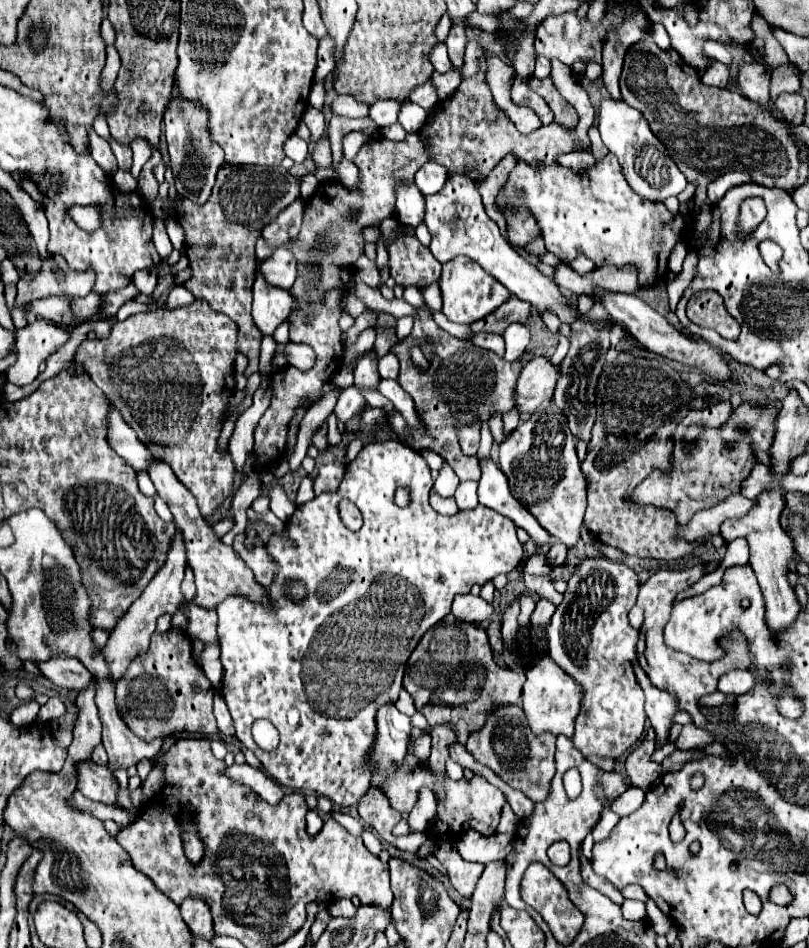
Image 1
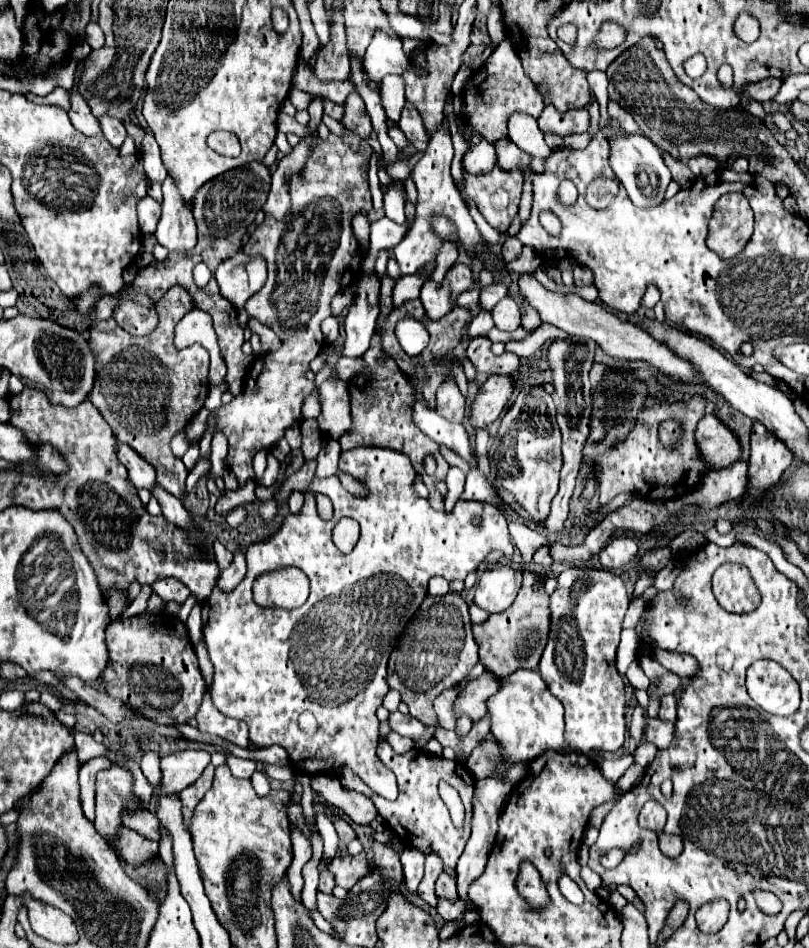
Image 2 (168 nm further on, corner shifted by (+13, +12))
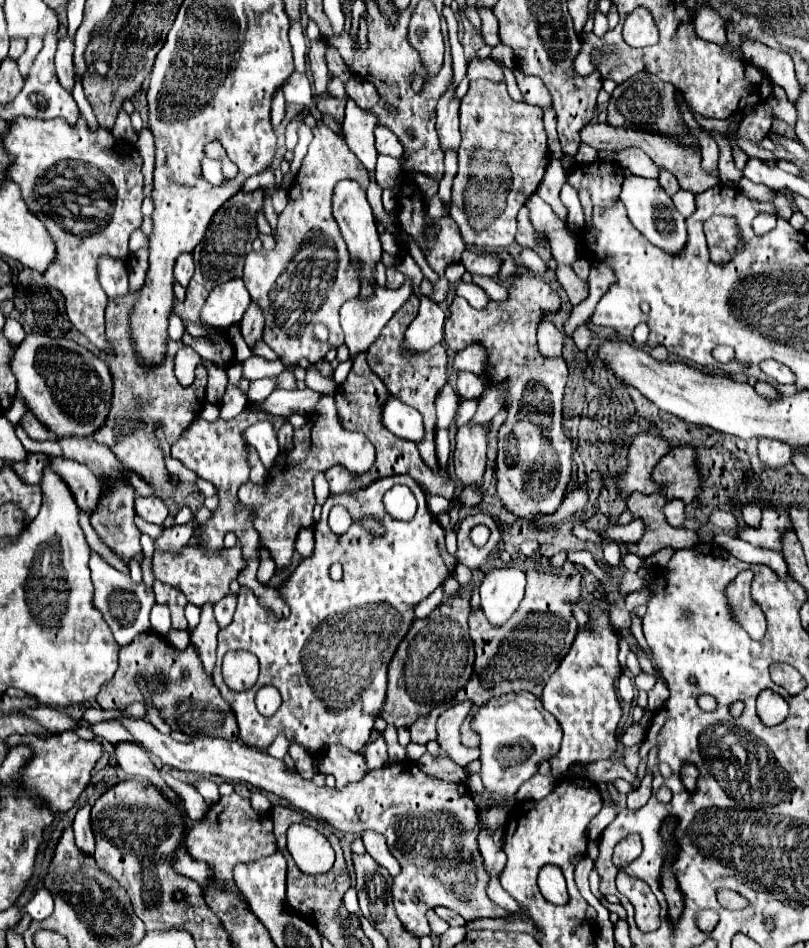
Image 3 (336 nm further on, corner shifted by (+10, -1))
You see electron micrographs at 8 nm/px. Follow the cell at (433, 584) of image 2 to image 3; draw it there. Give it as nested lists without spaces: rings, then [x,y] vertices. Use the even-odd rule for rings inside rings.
[[[440,585],[422,604],[418,604],[414,608],[414,618],[426,618],[442,602],[442,598],[444,598],[444,590],[442,590],[442,585]]]

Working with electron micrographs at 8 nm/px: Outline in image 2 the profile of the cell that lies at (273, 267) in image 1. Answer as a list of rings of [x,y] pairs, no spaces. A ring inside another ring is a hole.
[[[239,251],[219,265],[215,279],[221,295],[235,307],[243,307],[245,301],[265,285],[267,261],[263,255],[247,255]]]

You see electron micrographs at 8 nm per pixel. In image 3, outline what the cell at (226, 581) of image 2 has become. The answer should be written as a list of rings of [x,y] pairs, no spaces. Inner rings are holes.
[[[228,594],[224,600],[214,604],[214,618],[220,628],[226,628],[232,622],[232,614],[236,610],[236,596]]]

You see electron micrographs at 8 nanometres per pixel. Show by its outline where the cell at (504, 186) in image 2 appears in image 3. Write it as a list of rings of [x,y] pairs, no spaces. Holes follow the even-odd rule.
[[[474,80],[460,106],[460,132],[462,144],[458,148],[460,166],[452,184],[452,208],[450,216],[458,224],[466,246],[476,248],[508,248],[516,234],[516,214],[526,200],[538,190],[546,166],[550,162],[546,132],[542,124],[542,108],[526,102],[514,102],[506,90],[506,84],[490,80]]]

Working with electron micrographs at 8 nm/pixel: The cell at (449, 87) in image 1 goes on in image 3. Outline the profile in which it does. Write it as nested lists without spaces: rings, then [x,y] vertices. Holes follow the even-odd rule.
[[[348,99],[342,124],[344,140],[371,176],[375,174],[376,158],[378,158],[374,148],[374,132],[372,132],[374,126],[376,126],[376,116],[365,110],[357,110],[356,103]]]

